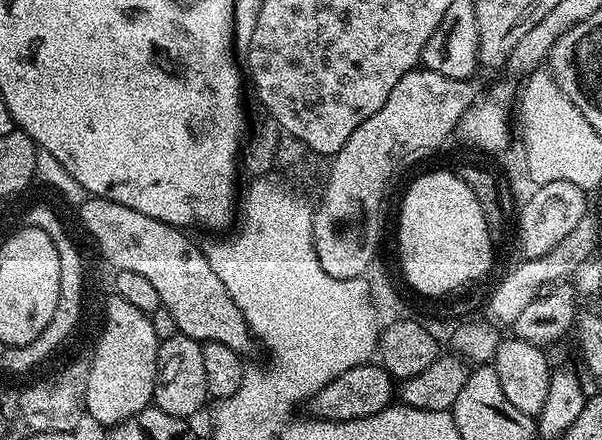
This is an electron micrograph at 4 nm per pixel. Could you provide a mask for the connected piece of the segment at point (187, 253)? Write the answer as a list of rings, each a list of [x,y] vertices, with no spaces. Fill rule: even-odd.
[[[88,196],[78,206],[78,212],[85,232],[96,241],[101,256],[113,266],[113,271],[138,272],[150,280],[158,292],[162,309],[174,316],[179,333],[201,344],[226,344],[234,348],[234,352],[247,355],[252,342],[254,346],[252,331],[238,304],[234,304],[230,292],[226,292],[226,284],[222,284],[214,268],[210,268],[203,249],[195,246],[181,227],[142,216],[142,212],[134,212],[134,208],[126,208],[126,204],[114,204],[114,200],[105,198]]]

